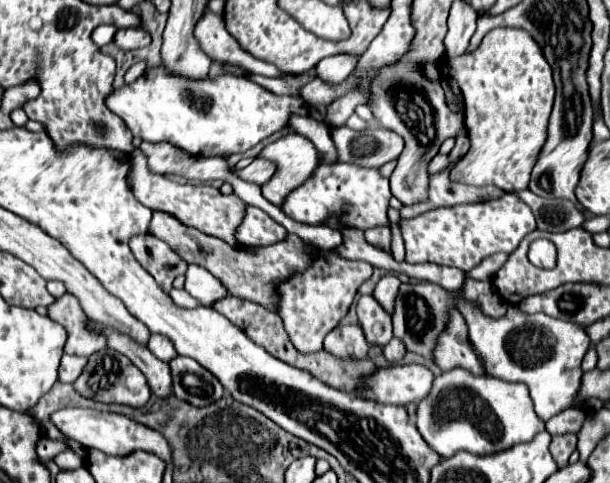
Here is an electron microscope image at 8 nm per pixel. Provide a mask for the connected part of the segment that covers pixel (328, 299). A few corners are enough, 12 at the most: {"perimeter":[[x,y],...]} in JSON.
{"perimeter":[[319,250],[279,284],[277,314],[303,354],[347,314],[373,274]]}

